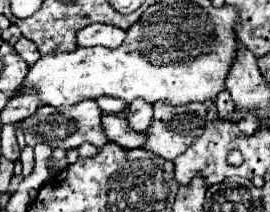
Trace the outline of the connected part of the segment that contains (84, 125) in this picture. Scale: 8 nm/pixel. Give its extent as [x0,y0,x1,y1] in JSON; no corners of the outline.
[21,100,107,150]

